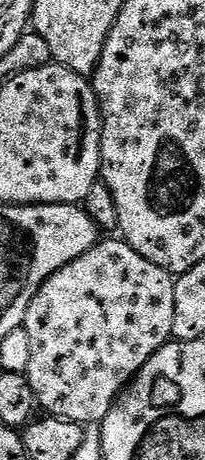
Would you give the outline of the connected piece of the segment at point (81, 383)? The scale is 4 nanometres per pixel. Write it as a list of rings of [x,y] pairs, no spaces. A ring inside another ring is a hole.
[[[119,238],[106,239],[40,286],[34,301],[30,301],[22,328],[23,334],[28,334],[26,374],[37,404],[45,407],[49,416],[81,425],[103,423],[121,391],[135,379],[146,361],[170,342],[174,329],[176,279],[172,272],[146,261],[129,243]]]

